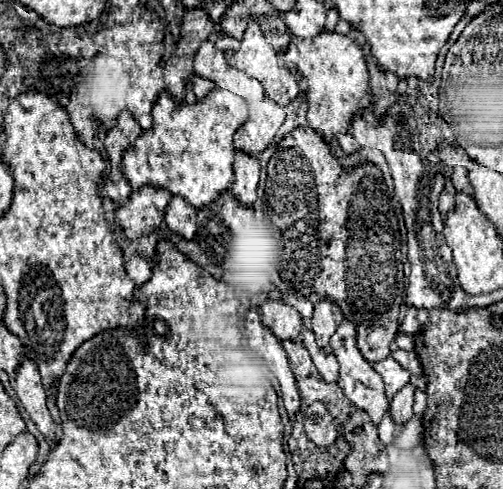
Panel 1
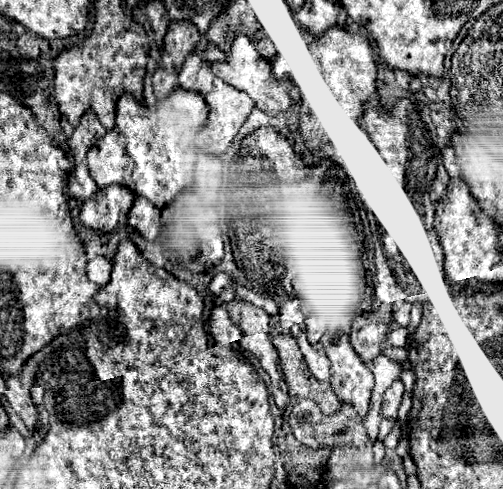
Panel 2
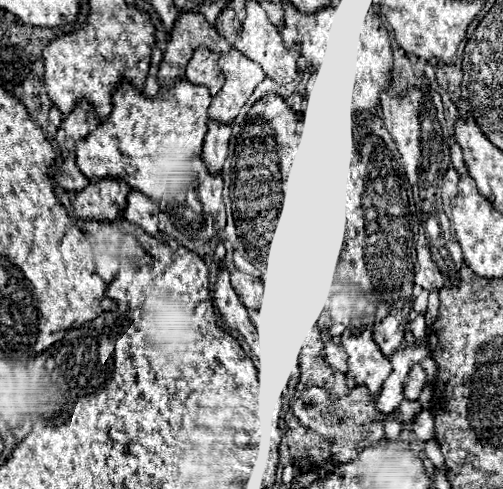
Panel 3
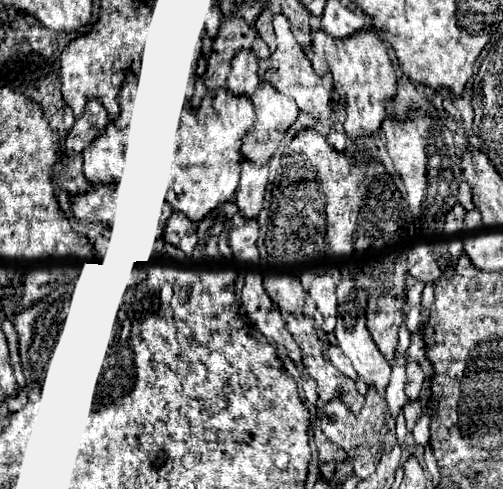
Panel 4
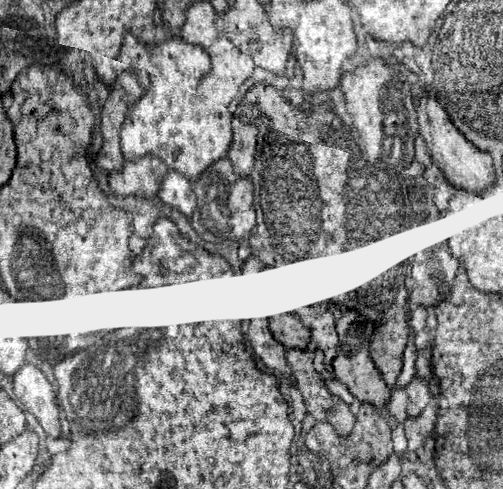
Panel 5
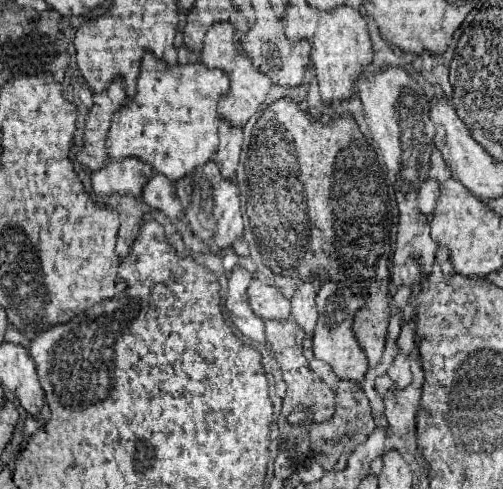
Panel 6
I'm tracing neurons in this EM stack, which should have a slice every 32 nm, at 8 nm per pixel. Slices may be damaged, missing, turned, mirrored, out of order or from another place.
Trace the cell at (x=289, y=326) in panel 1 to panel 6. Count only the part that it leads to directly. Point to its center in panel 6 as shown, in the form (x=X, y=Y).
(x=267, y=302)

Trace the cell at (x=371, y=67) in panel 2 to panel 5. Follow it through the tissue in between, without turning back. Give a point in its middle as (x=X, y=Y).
(x=324, y=38)

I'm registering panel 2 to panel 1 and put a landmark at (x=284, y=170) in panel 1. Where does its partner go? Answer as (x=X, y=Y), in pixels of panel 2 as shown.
(x=248, y=174)

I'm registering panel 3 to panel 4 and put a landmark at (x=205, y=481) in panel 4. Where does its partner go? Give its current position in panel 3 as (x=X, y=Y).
(x=169, y=463)

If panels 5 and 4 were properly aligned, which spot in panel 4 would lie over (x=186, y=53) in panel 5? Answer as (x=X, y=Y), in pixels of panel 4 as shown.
(x=230, y=102)

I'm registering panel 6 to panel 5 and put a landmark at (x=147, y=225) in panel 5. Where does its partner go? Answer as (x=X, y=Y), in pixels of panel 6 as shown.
(x=133, y=231)

